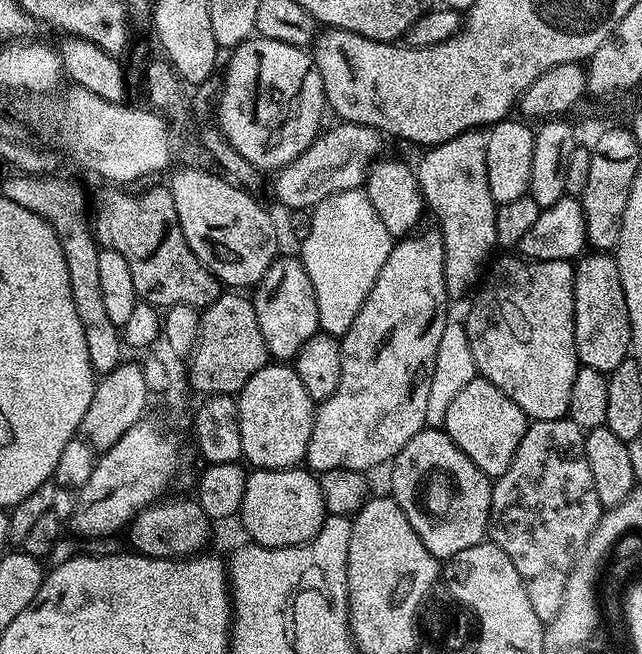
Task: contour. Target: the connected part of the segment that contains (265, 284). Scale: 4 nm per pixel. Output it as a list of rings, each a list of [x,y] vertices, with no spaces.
[[[281,255],[272,263],[270,270],[262,274],[250,299],[254,314],[258,314],[258,327],[262,329],[262,338],[266,338],[269,357],[276,362],[295,361],[297,354],[304,349],[304,344],[311,336],[316,335],[320,326],[314,286],[302,261],[295,255]]]

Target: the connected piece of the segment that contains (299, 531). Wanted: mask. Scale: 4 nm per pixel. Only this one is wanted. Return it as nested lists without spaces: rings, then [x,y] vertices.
[[[307,467],[257,468],[248,472],[238,520],[244,523],[255,543],[267,548],[294,548],[306,544],[324,525],[325,515],[320,481]]]

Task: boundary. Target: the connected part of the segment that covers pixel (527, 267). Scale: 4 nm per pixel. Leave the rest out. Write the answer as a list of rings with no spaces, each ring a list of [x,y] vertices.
[[[504,254],[504,257],[496,265],[494,264],[491,265],[486,279],[479,285],[478,291],[480,290],[480,293],[477,294],[476,301],[468,308],[468,320],[463,321],[466,334],[470,338],[470,351],[474,354],[477,373],[494,386],[498,386],[498,390],[502,390],[502,394],[506,394],[514,402],[518,402],[518,406],[532,420],[563,420],[568,414],[570,390],[574,386],[574,374],[578,367],[576,343],[574,342],[575,267],[566,260],[529,260],[516,254]]]

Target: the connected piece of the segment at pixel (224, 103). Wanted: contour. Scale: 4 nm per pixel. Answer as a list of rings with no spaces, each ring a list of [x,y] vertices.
[[[258,35],[243,40],[238,47],[231,49],[229,56],[232,57],[228,60],[228,69],[223,69],[223,84],[214,108],[215,123],[230,146],[234,146],[234,150],[242,154],[246,162],[261,170],[282,169],[294,162],[294,158],[301,156],[322,131],[320,119],[326,113],[326,101],[322,74],[316,69],[316,61],[303,48],[295,48],[286,42],[274,42]]]

